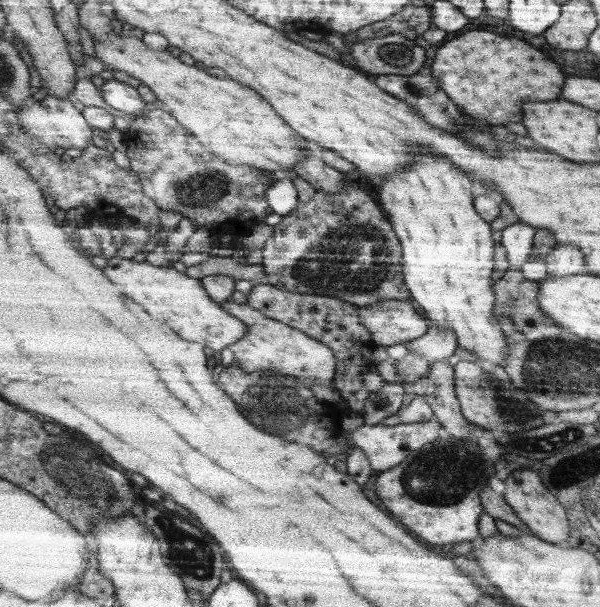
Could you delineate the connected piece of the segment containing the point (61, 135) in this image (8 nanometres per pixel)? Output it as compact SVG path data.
M53 96L28 104L19 112L19 120L23 130L30 132L31 136L48 147L55 147L62 151L71 148L85 150L93 143L93 127L88 123L84 111L77 109L69 98L61 99L61 97Z

